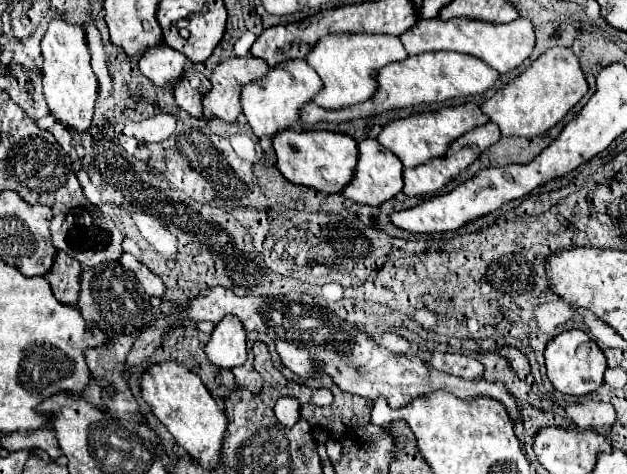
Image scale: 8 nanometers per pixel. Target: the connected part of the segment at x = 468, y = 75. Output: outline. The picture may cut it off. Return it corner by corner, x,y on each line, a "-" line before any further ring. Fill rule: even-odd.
421,52
419,56
407,56
407,60
391,62
383,66
383,70
377,72
377,90
375,96
371,96
371,100
365,100
363,104
355,104
353,108
343,108
343,110
327,110
327,108
319,108
313,102
307,102
303,106
303,112
299,112
301,114
299,120
301,124
315,124
321,120
345,122
363,116
373,116
393,108
445,102
451,98
481,94
489,90
497,80
499,80
499,72
475,56
459,54
459,52

